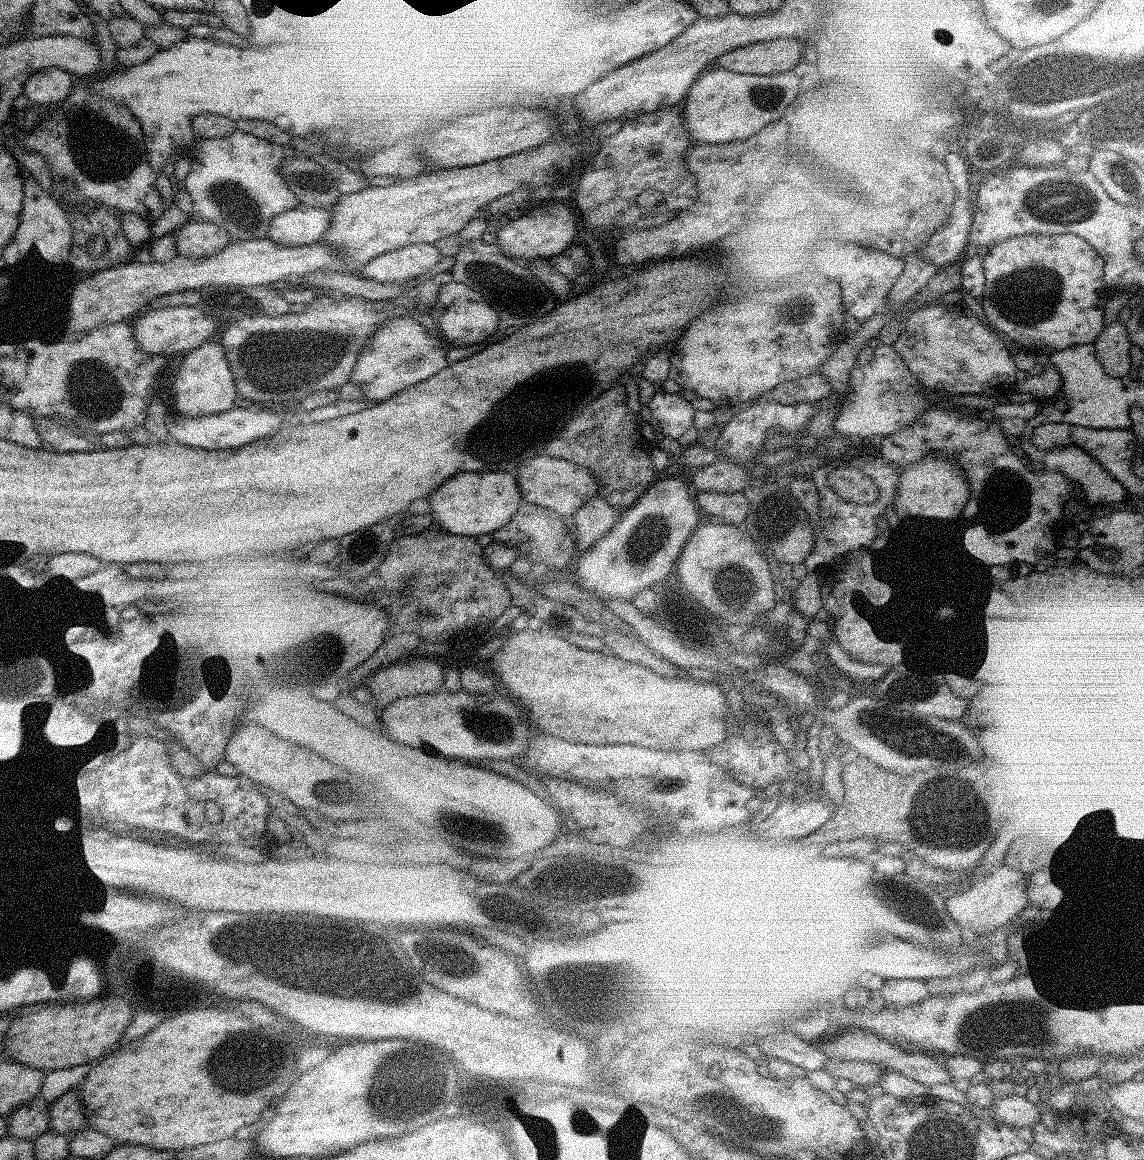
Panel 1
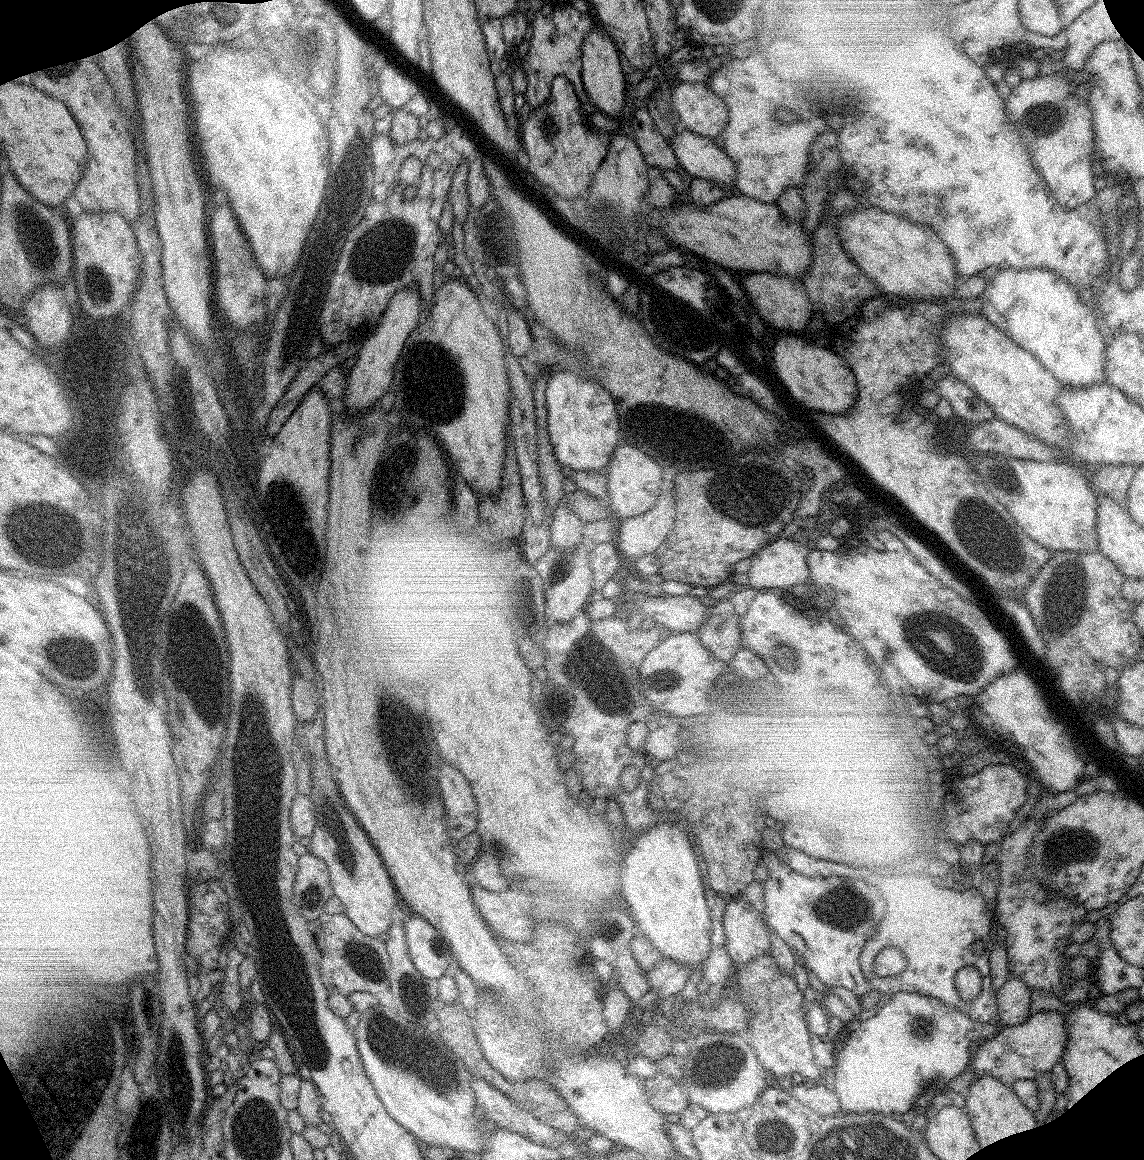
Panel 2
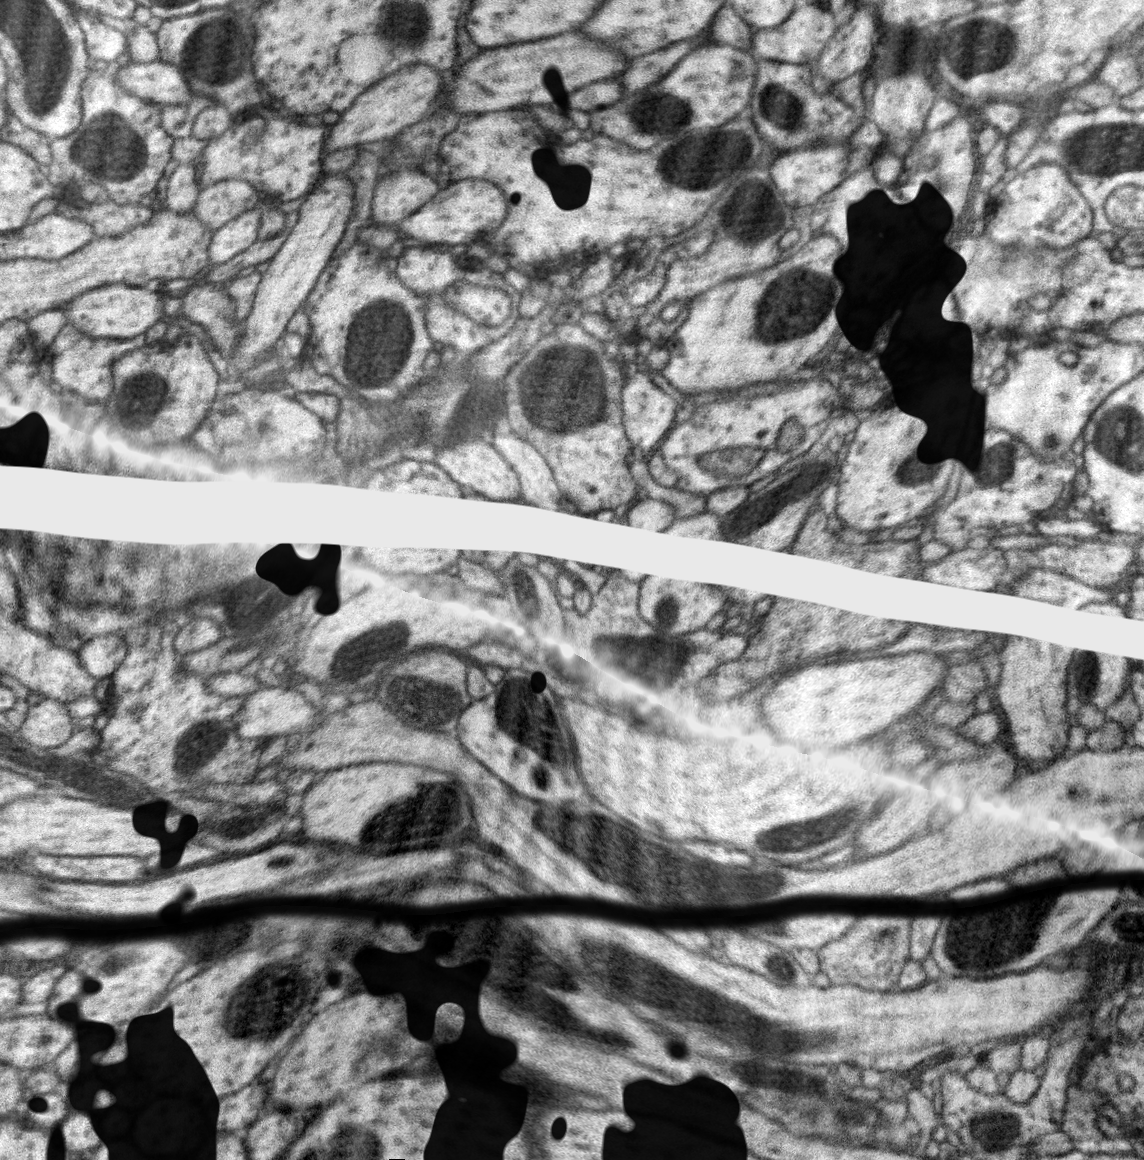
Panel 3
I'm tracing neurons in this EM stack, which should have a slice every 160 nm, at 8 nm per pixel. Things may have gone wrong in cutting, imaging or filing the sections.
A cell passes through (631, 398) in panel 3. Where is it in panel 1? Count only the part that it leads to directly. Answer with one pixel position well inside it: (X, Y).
(674, 414)

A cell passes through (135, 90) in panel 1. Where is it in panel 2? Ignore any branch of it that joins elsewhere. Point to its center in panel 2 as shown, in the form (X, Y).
(929, 148)

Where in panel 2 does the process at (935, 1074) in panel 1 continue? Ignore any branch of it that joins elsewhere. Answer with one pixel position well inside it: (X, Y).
(308, 1106)

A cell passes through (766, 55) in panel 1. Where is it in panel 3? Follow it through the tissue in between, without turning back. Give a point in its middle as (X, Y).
(802, 39)

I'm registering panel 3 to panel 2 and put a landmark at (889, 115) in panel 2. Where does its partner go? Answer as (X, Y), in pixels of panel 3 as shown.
(290, 66)

